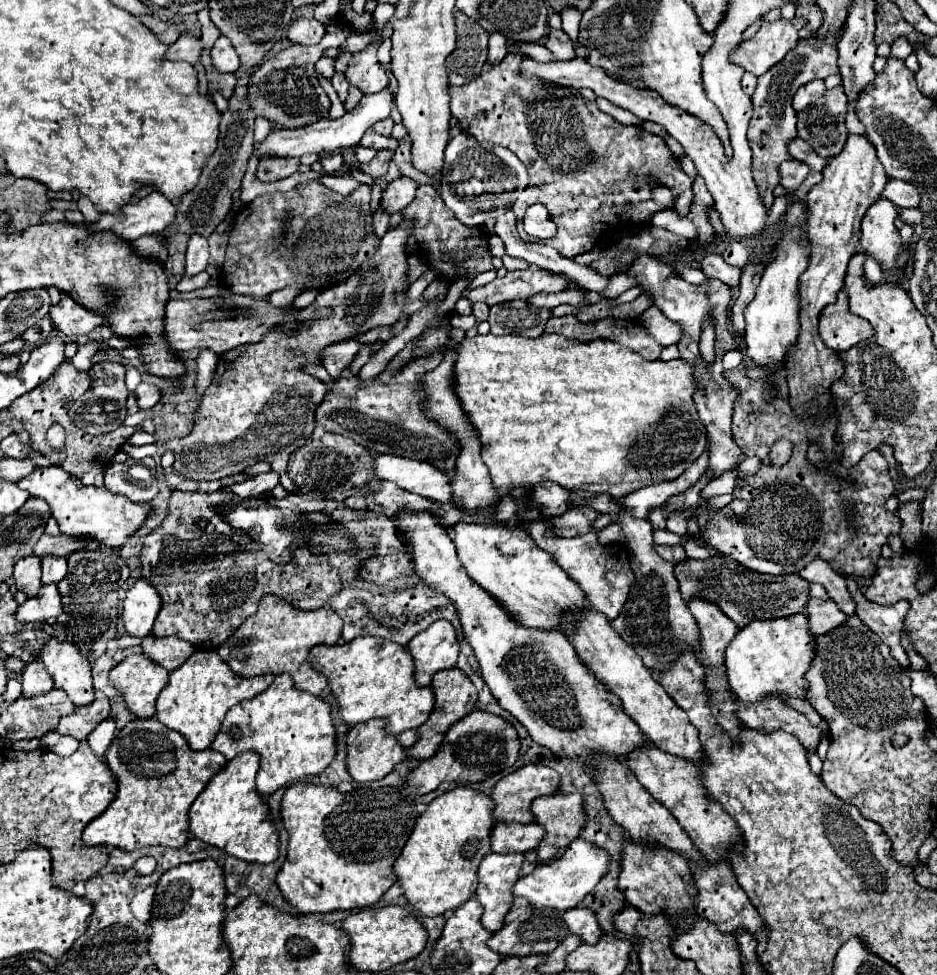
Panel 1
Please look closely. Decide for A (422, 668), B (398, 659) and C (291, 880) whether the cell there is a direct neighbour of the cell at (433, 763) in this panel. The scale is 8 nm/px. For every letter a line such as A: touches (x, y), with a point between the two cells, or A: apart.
A: apart
B: apart
C: touches (408, 789)

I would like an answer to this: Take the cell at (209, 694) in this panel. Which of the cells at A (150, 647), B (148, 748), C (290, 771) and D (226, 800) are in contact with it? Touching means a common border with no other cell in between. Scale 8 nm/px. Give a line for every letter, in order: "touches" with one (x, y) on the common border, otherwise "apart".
A: touches (184, 661)
B: touches (180, 734)
C: touches (237, 704)
D: apart

